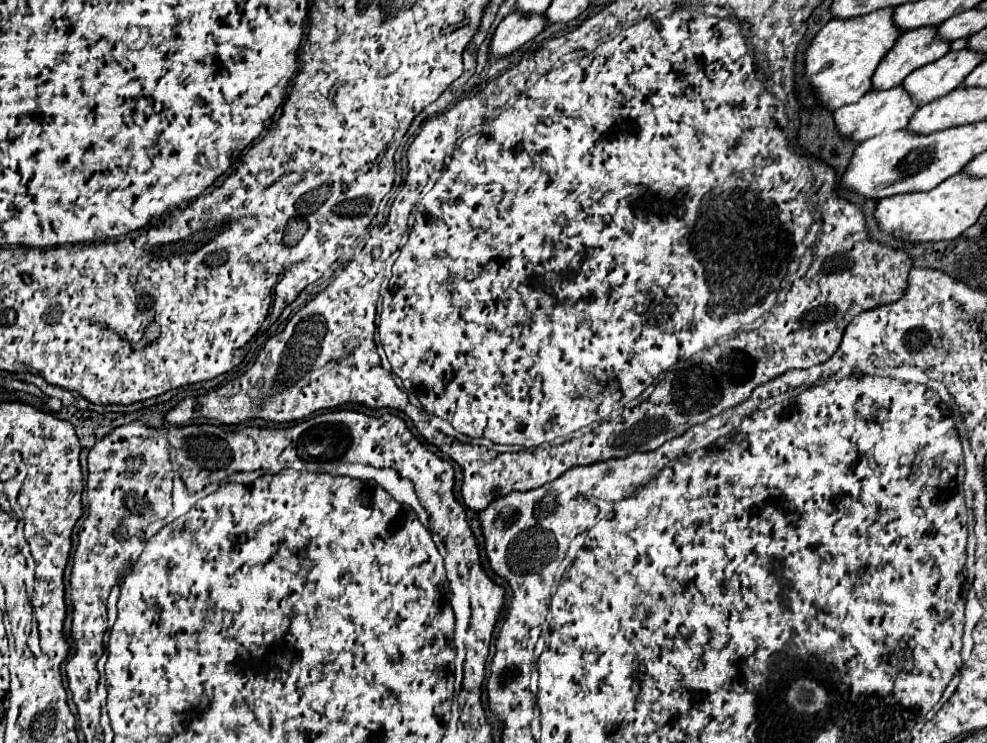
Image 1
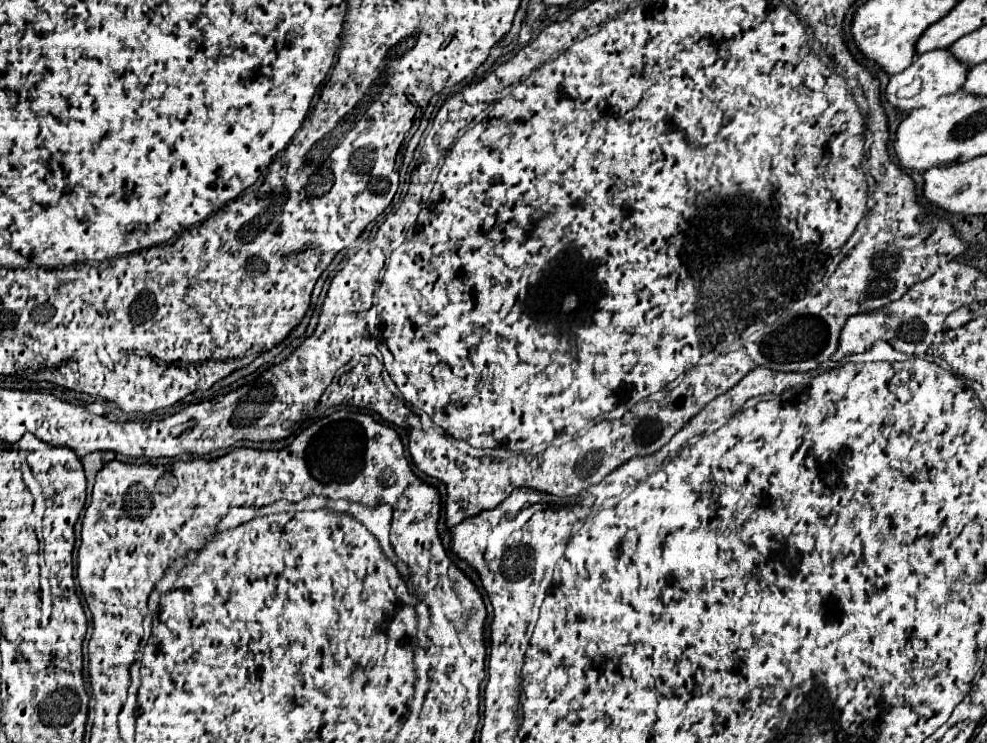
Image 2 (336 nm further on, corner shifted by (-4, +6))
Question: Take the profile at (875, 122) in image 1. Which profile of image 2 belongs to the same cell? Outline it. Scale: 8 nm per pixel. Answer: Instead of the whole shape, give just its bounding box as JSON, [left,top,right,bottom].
[885,49,967,111]

